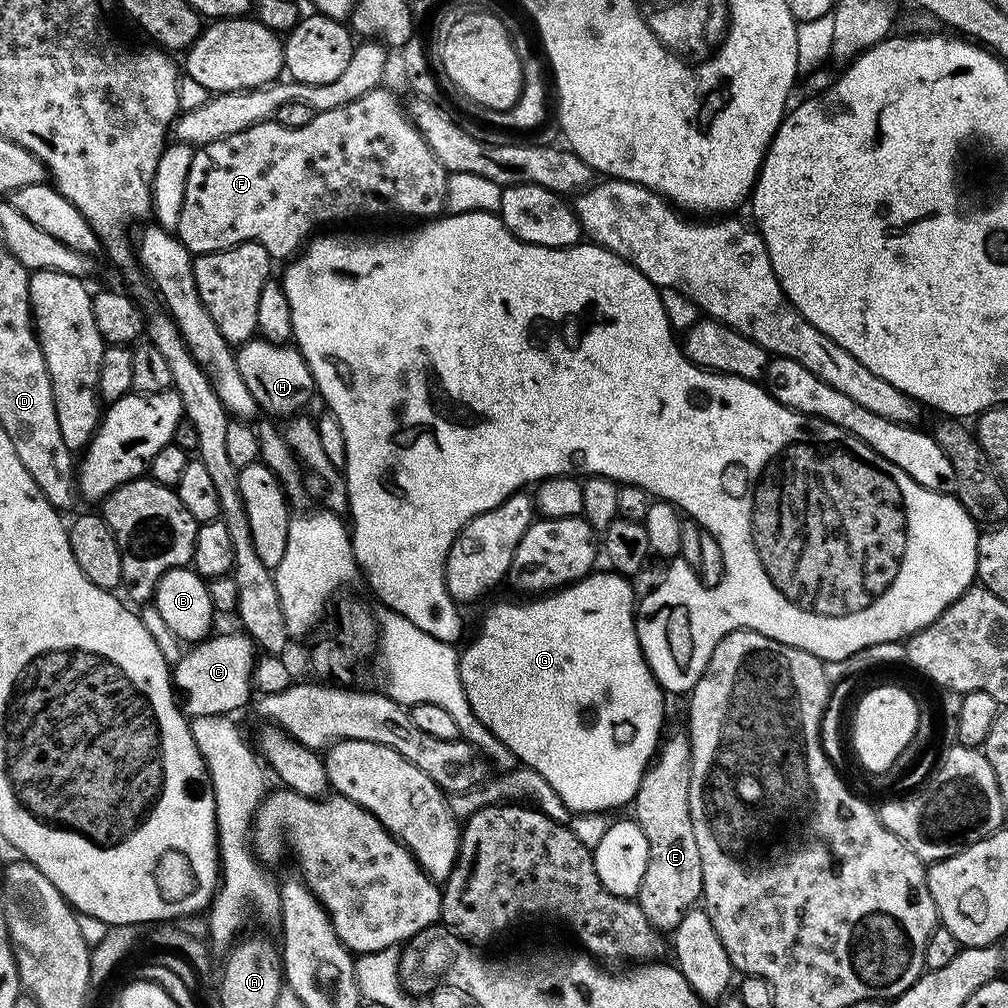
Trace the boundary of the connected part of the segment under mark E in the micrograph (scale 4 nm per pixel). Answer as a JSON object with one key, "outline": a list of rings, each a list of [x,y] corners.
{"outline":[[[687,731],[670,732],[659,745],[658,759],[649,763],[634,801],[634,819],[648,843],[646,874],[642,874],[642,886],[635,899],[642,914],[662,934],[675,931],[704,891],[702,858],[698,858],[698,842],[694,842],[694,822],[690,822],[692,747]]]}

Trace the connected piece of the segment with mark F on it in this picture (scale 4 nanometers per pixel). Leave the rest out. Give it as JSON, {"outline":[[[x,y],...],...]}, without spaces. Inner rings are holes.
{"outline":[[[381,86],[362,94],[360,98],[354,98],[354,102],[346,102],[346,106],[315,113],[310,123],[301,128],[287,128],[275,122],[255,124],[238,134],[230,134],[228,138],[222,138],[218,142],[197,147],[192,153],[190,174],[186,174],[182,214],[178,214],[178,226],[174,232],[193,254],[221,252],[223,248],[233,248],[234,245],[244,244],[247,240],[256,240],[262,246],[266,246],[273,261],[288,262],[308,243],[313,233],[319,229],[316,228],[319,224],[328,224],[331,220],[352,220],[355,216],[388,216],[391,212],[397,212],[400,216],[439,217],[446,208],[446,186],[449,175],[442,162],[438,162],[434,150],[430,150],[426,138],[422,138],[422,134],[402,107],[402,100],[400,104],[399,98],[387,86]]]}

